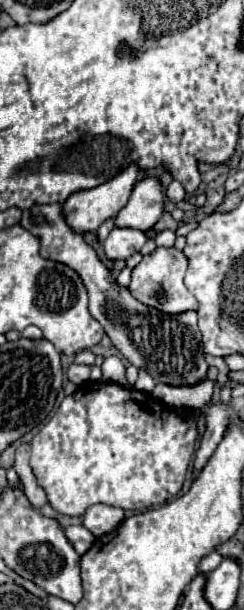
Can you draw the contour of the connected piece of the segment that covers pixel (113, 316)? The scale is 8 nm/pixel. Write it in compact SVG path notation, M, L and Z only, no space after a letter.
M36 204L30 210L24 210L20 226L40 240L42 258L62 262L78 272L88 290L90 314L102 324L112 344L128 362L132 362L136 368L144 368L156 382L172 386L196 384L198 380L206 378L208 364L204 360L196 312L170 316L144 306L130 294L128 288L118 286L110 270L96 256L96 250L86 244L82 234L70 230L62 214L62 204Z

